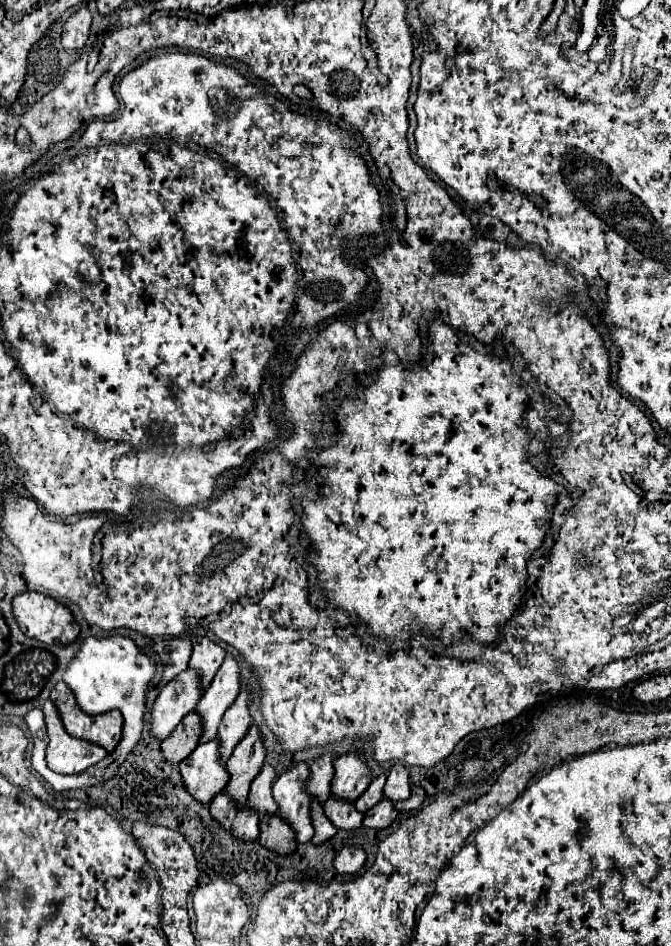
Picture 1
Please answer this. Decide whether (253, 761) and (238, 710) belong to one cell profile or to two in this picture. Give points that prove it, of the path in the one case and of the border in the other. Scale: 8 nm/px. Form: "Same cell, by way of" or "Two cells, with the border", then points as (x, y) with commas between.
Two cells, with the border (224, 764), (229, 760), (229, 757), (231, 757), (233, 751), (238, 747), (238, 744), (243, 740), (243, 737), (247, 735), (247, 731), (252, 726)

